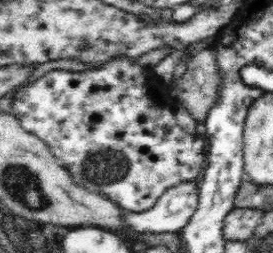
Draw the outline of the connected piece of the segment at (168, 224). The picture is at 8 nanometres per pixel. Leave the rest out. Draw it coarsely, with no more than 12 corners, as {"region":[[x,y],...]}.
{"region":[[194,180],[167,189],[153,208],[126,211],[137,233],[181,233],[198,207]]}

